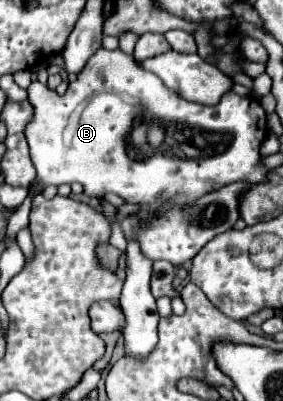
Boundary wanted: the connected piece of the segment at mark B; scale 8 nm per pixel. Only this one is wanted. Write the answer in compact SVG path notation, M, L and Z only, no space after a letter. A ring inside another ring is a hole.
M99 48L79 72L77 80L69 82L63 96L37 80L31 82L27 92L33 104L33 120L25 126L25 136L37 170L31 188L79 182L87 196L103 198L107 192L113 192L125 202L141 204L141 216L145 216L169 204L191 204L205 192L219 190L237 180L265 182L267 168L261 166L259 154L265 110L259 100L227 92L217 106L187 102L177 92L167 90L155 74L141 68L133 56L119 48ZM135 116L227 134L227 148L199 160L181 160L163 154L145 160L129 158L125 152L125 138L131 132Z

